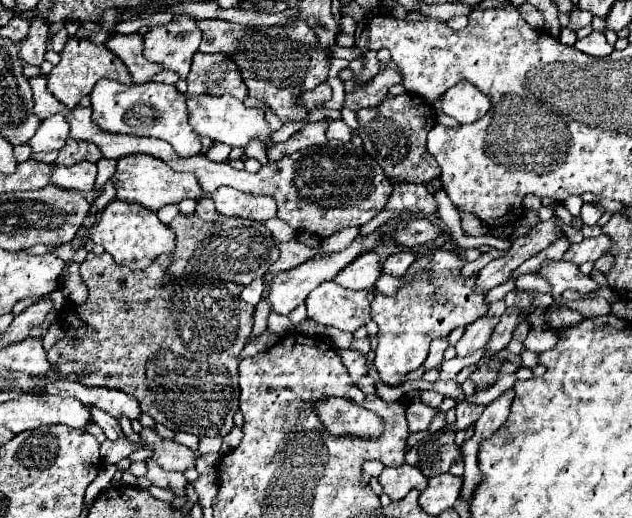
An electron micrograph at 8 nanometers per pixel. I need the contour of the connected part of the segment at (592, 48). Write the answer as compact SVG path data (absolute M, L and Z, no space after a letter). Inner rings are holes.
M591 32L587 38L577 40L575 46L577 46L577 50L581 50L589 56L597 56L597 58L603 58L603 56L613 52L613 46L605 40L603 32Z

